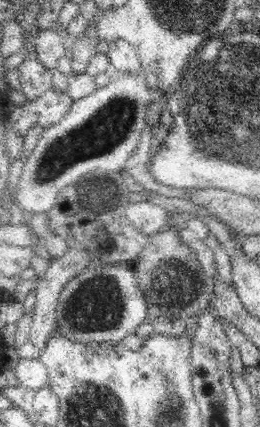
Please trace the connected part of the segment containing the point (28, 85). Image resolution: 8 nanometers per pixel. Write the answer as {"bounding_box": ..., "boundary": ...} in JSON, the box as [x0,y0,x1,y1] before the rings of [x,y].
{"bounding_box":[18,58,51,102],"boundary":[[[32,58],[23,60],[18,65],[19,91],[27,97],[27,102],[39,99],[49,88],[51,88],[51,70],[39,60]]]}

